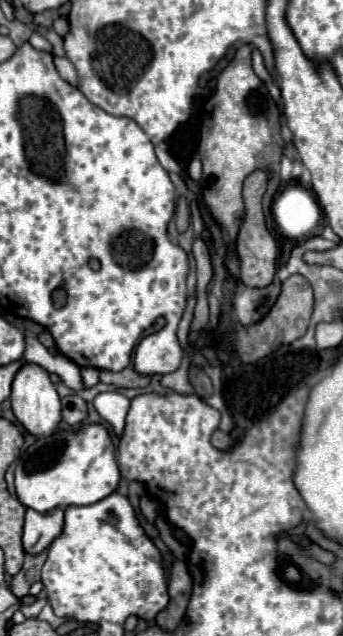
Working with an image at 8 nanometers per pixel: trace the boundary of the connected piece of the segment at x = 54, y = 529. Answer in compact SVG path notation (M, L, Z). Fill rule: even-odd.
M60 507L38 513L34 509L26 509L26 525L24 525L24 551L26 553L40 553L50 547L50 543L62 533L64 527L64 511Z

